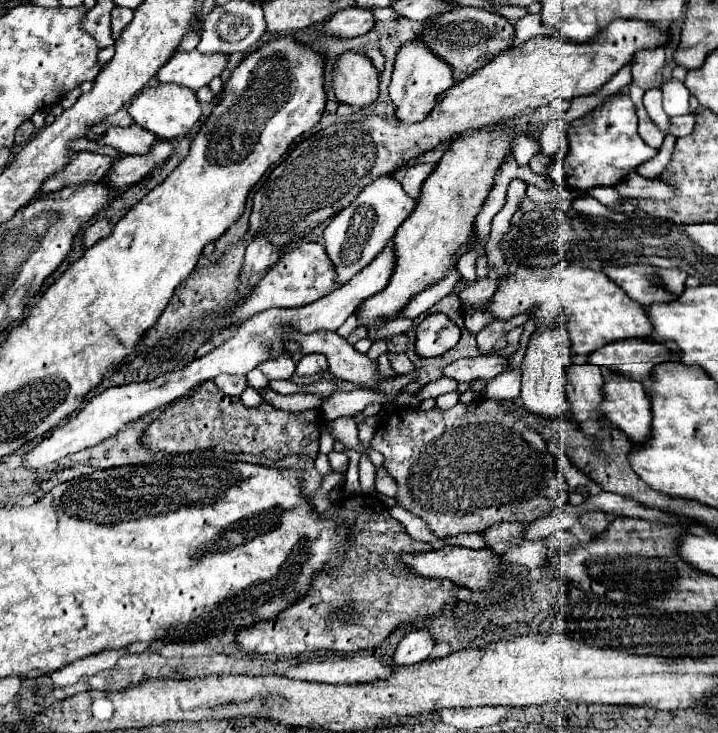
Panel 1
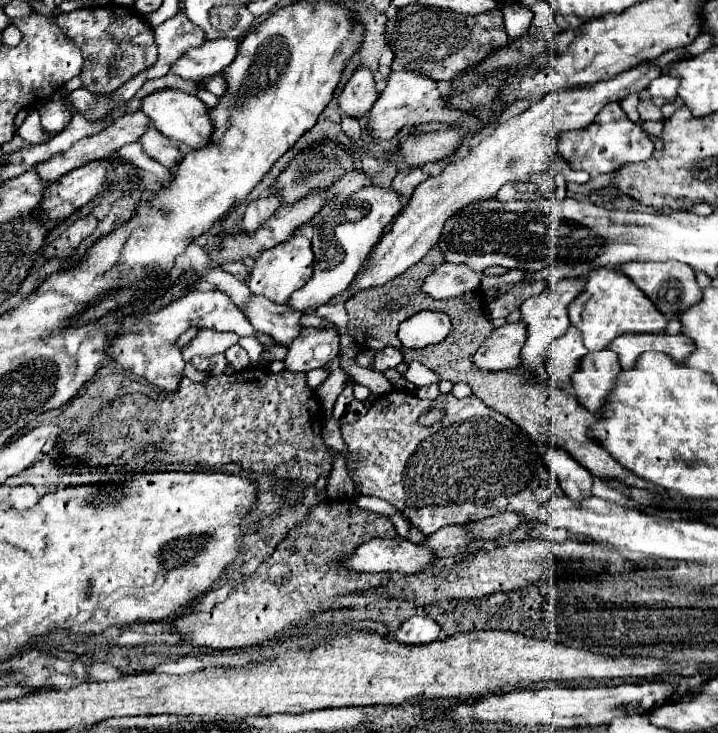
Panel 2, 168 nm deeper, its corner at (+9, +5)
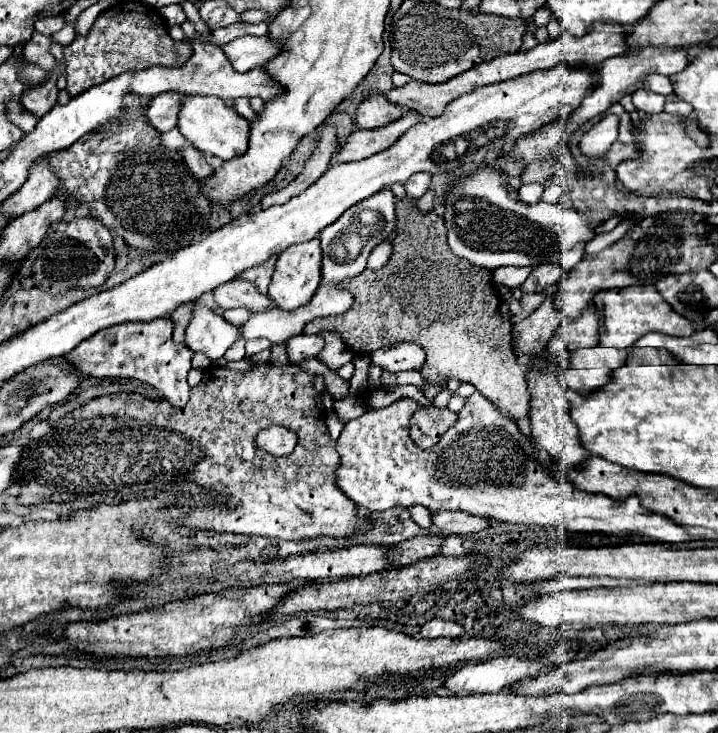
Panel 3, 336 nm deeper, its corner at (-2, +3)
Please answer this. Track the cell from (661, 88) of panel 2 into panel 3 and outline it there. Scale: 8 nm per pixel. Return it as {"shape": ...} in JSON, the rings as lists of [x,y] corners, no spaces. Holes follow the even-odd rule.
{"shape":[[[649,74],[645,78],[645,88],[651,92],[657,92],[657,94],[663,94],[663,96],[673,94],[673,84],[671,84],[669,76],[663,76],[663,74]]]}

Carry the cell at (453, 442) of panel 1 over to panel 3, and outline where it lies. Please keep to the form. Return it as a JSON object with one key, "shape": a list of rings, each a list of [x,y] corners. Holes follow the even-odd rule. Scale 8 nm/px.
{"shape":[[[479,392],[465,400],[457,422],[431,450],[417,448],[409,438],[409,418],[417,408],[415,400],[403,398],[345,424],[337,440],[341,466],[335,470],[335,482],[357,506],[383,512],[393,506],[423,504],[429,512],[463,510],[497,522],[551,526],[575,534],[637,534],[651,542],[691,540],[681,526],[645,510],[635,496],[613,500],[601,492],[587,494],[571,484],[557,482],[539,464],[533,444],[519,426],[501,416]]]}

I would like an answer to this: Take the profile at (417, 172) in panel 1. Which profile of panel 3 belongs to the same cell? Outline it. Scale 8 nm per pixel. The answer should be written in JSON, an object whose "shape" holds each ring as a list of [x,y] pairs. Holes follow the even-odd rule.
{"shape":[[[415,174],[411,180],[407,180],[403,186],[405,186],[405,192],[413,198],[421,198],[427,190],[429,190],[429,184],[431,184],[431,176],[429,174]]]}

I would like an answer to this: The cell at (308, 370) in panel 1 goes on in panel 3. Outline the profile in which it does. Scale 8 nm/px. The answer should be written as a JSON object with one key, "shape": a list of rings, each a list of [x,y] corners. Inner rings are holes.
{"shape":[[[299,334],[299,336],[293,336],[291,340],[287,340],[285,346],[287,346],[289,362],[299,364],[299,362],[303,362],[307,358],[317,358],[317,354],[325,346],[325,340],[319,334],[313,334],[313,336]]]}

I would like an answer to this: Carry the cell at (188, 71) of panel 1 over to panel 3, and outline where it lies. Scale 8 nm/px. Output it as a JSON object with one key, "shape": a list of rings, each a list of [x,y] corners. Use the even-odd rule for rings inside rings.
{"shape":[[[241,36],[231,44],[223,46],[223,52],[231,60],[233,68],[239,72],[249,72],[253,68],[263,68],[269,60],[273,60],[283,46],[269,36]]]}

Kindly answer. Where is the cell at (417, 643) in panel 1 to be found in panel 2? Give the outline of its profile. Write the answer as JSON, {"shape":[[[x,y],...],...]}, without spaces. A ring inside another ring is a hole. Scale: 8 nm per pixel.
{"shape":[[[412,616],[408,618],[396,632],[396,642],[404,642],[408,646],[416,644],[428,644],[438,640],[440,636],[440,626],[432,618],[422,618],[422,616]]]}

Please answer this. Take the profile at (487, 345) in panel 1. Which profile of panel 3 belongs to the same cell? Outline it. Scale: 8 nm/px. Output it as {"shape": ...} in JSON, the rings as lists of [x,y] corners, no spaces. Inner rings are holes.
{"shape":[[[543,262],[539,266],[533,266],[533,272],[523,282],[523,292],[537,292],[537,290],[549,290],[559,278],[563,276],[563,268],[557,262]]]}

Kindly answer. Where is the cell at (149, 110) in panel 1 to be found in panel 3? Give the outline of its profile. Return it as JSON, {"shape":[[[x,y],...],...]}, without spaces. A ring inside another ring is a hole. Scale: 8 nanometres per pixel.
{"shape":[[[187,96],[179,112],[181,134],[201,152],[213,154],[221,160],[231,160],[249,148],[249,122],[215,96]]]}

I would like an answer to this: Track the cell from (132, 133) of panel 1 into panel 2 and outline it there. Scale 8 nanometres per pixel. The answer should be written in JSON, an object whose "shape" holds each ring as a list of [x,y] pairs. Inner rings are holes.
{"shape":[[[148,128],[140,140],[142,144],[142,150],[152,156],[154,160],[158,160],[160,164],[164,164],[166,168],[174,168],[180,160],[182,160],[182,154],[178,152],[176,144],[170,142],[166,136],[162,136],[156,128]]]}

